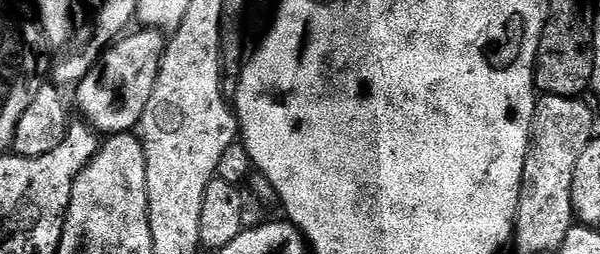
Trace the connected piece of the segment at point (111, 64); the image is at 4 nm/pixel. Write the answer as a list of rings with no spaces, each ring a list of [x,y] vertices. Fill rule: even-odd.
[[[142,27],[139,28],[139,33],[127,32],[125,35],[119,36],[117,40],[109,46],[110,50],[103,52],[101,56],[94,62],[94,66],[88,71],[88,75],[84,75],[84,79],[78,82],[76,92],[78,92],[78,109],[83,113],[85,124],[89,125],[91,129],[97,131],[102,135],[113,135],[116,133],[128,133],[137,130],[142,124],[142,116],[144,115],[144,107],[148,107],[148,99],[152,99],[152,91],[156,87],[156,79],[160,71],[160,63],[162,62],[162,52],[166,49],[167,38],[163,36],[159,30],[154,28]]]

